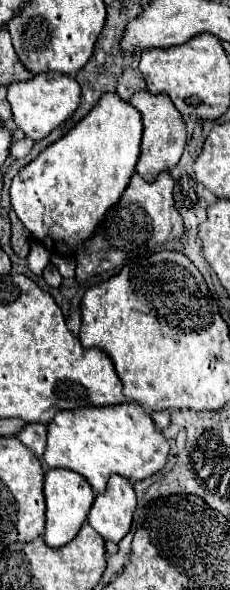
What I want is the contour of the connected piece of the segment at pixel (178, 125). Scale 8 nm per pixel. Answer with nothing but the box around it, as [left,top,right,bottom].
[131,91,185,183]

